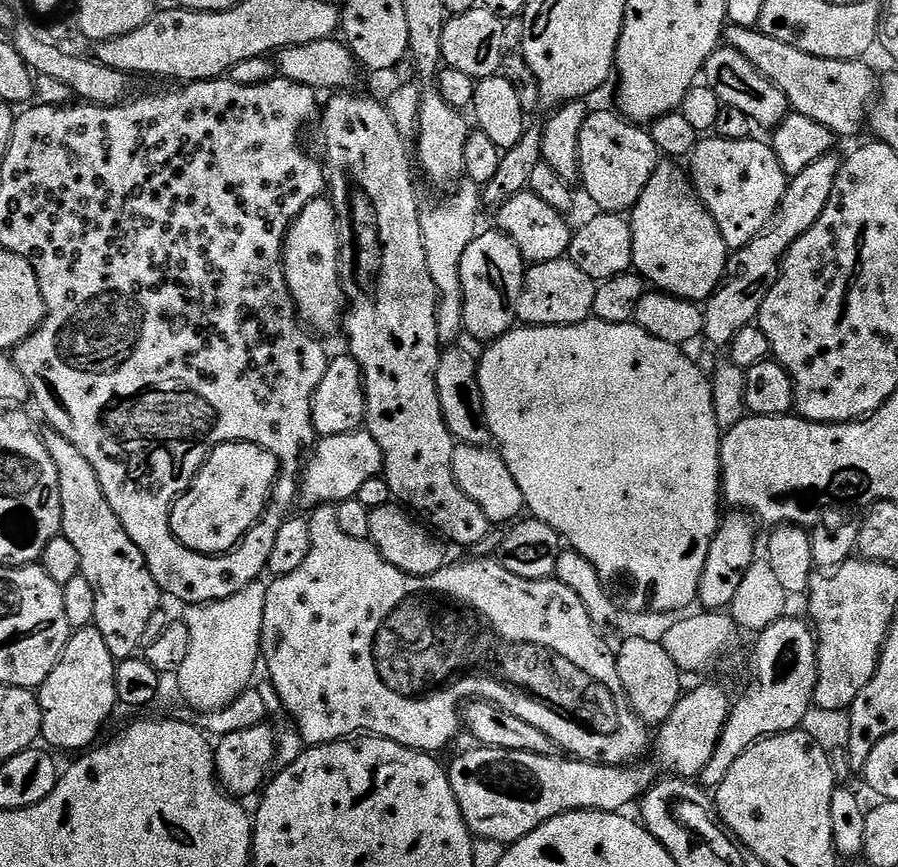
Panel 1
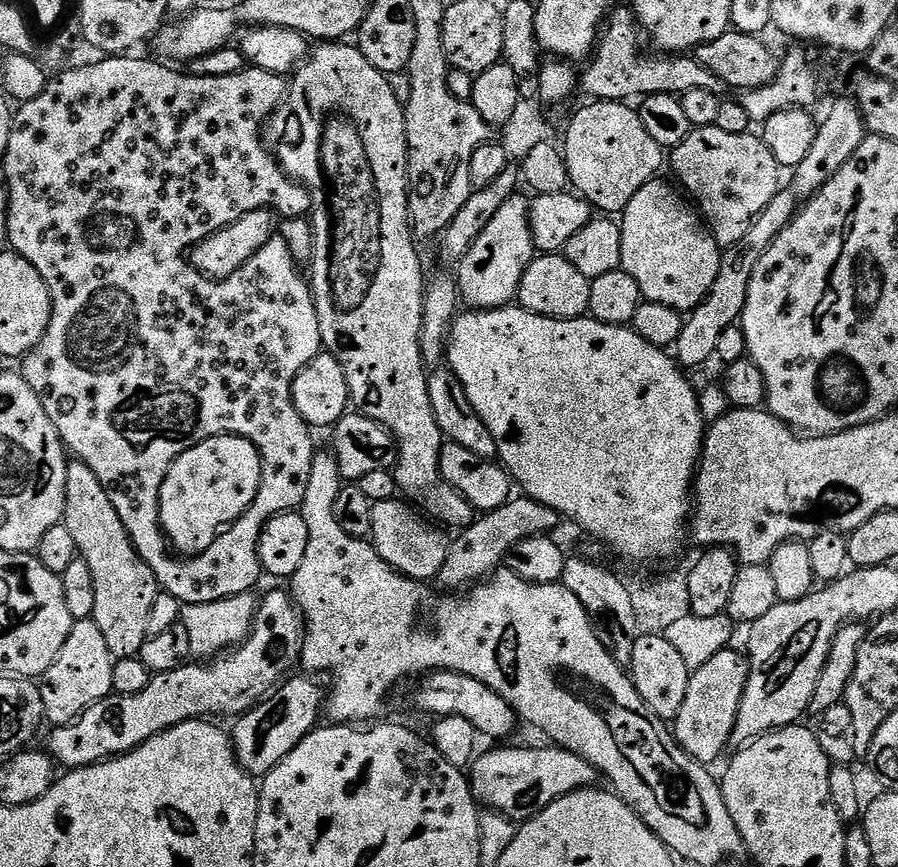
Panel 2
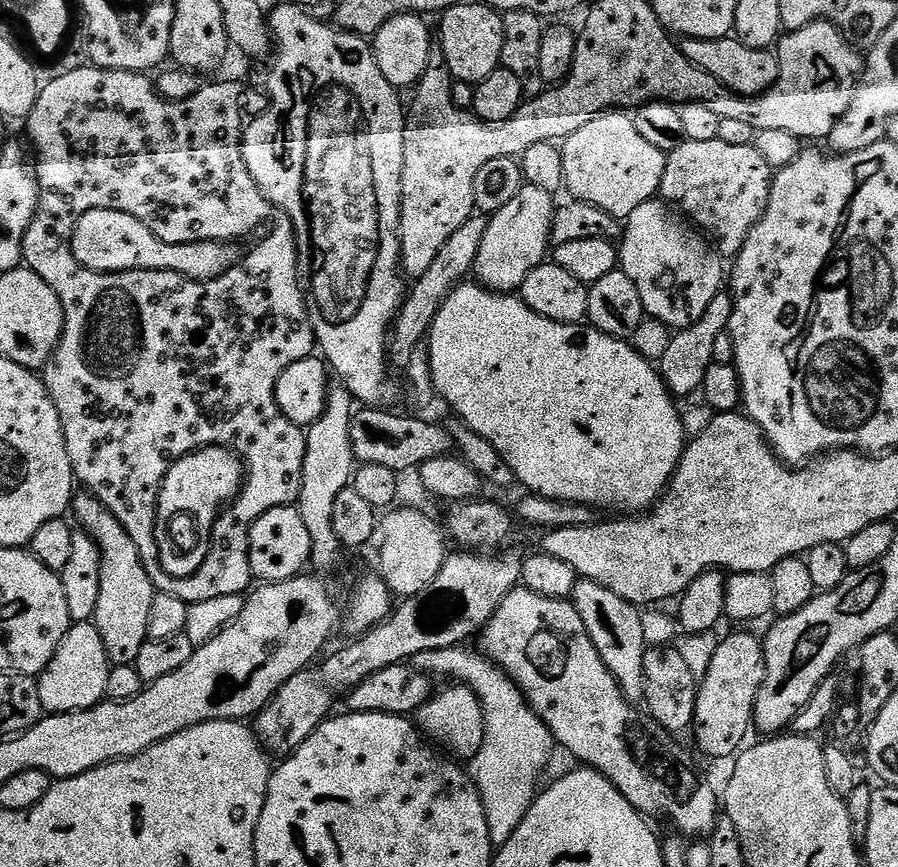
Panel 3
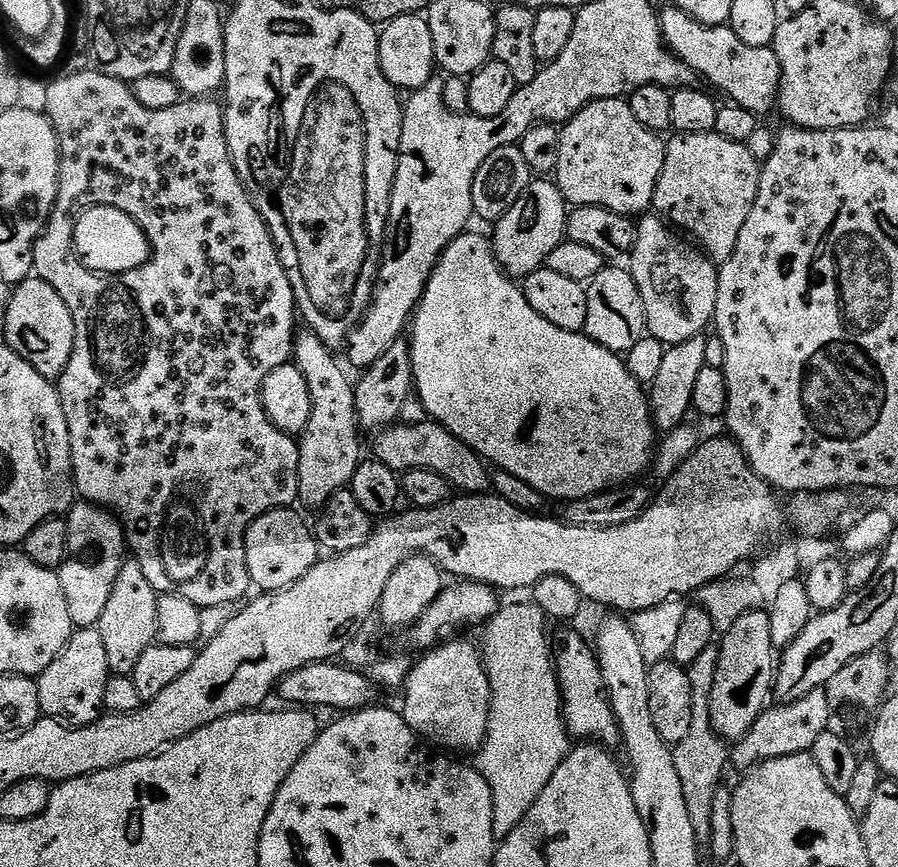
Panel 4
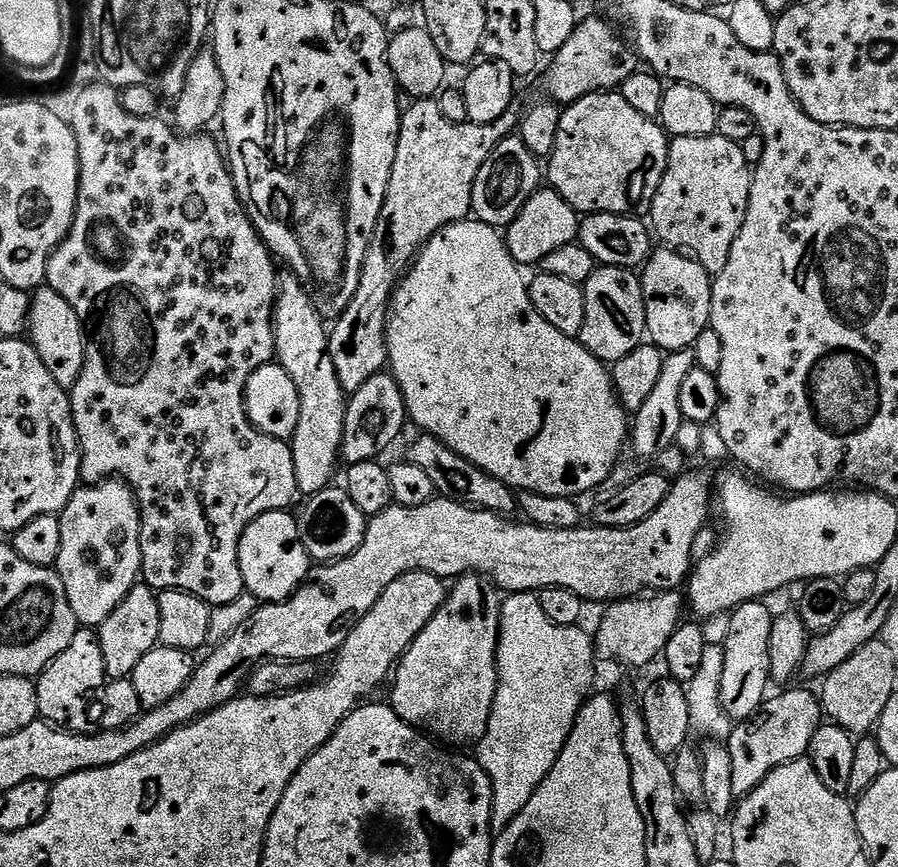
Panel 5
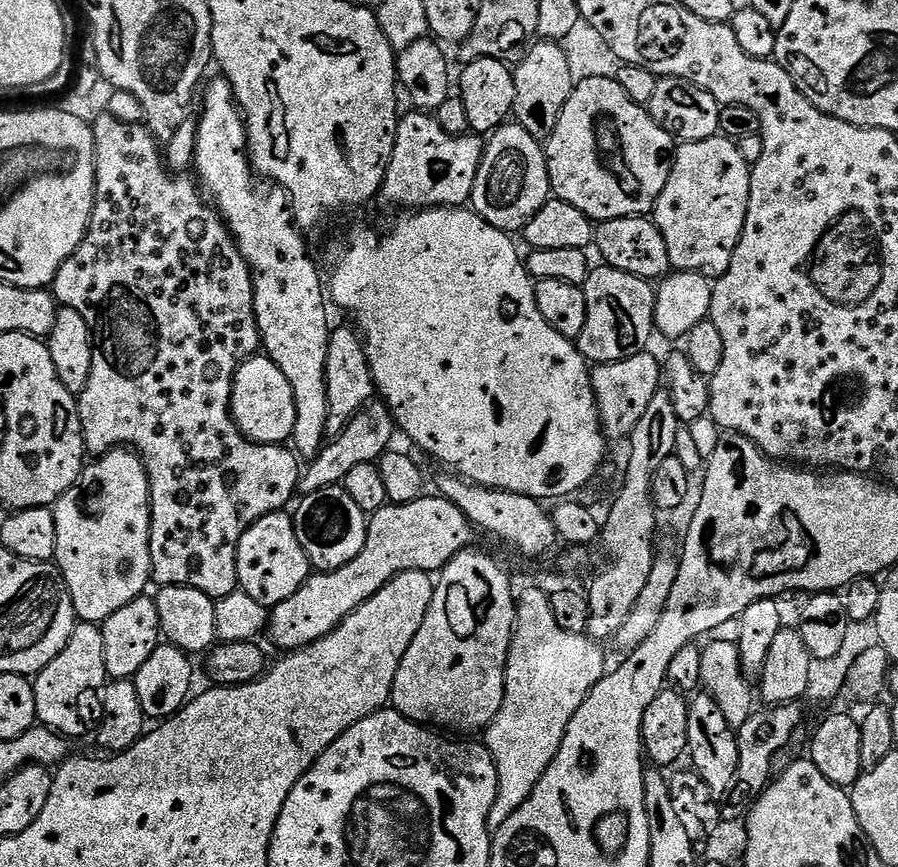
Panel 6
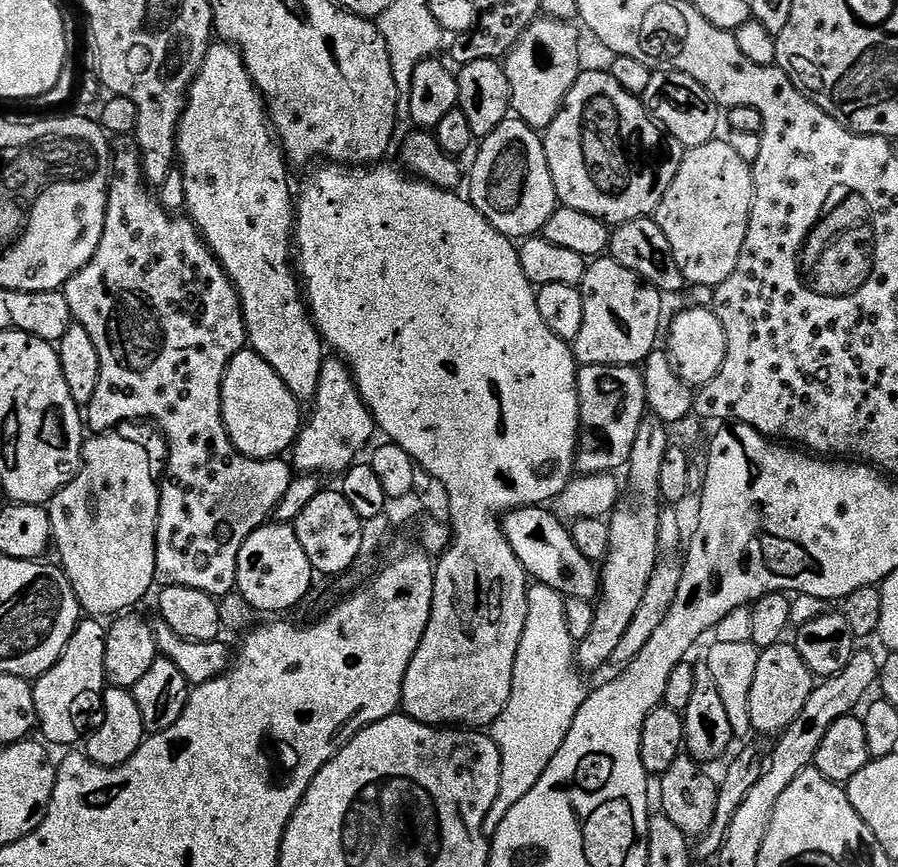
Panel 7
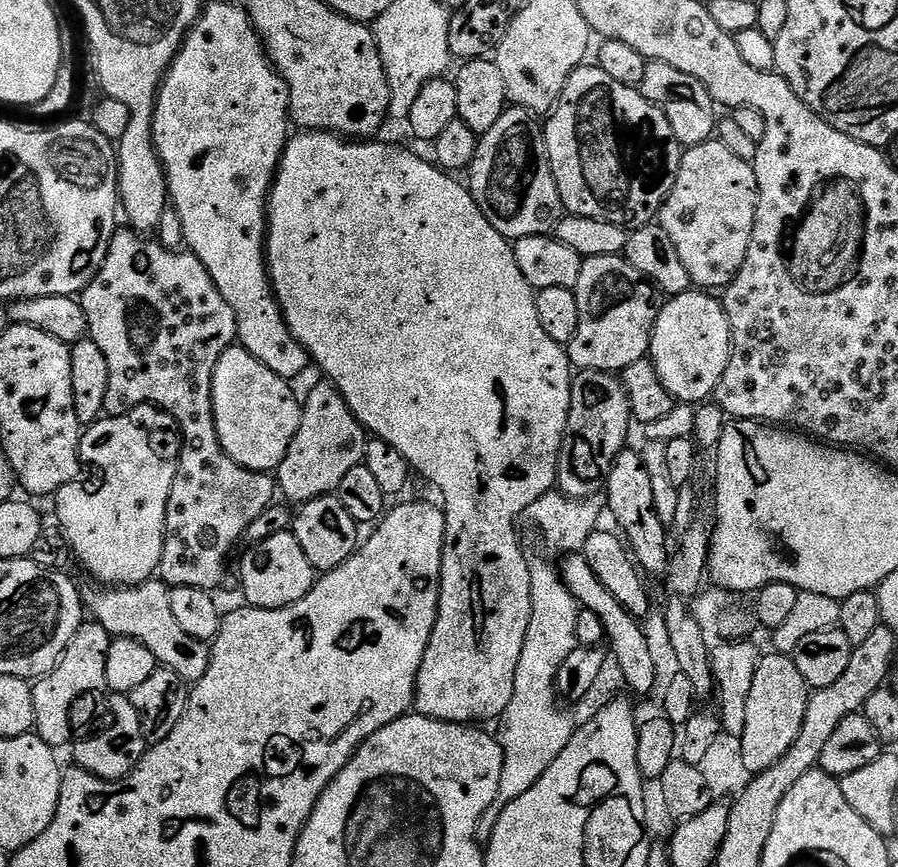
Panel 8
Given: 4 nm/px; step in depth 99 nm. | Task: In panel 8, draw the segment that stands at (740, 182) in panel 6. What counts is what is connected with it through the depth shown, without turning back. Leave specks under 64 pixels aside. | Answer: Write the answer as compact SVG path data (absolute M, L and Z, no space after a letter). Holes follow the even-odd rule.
M719 139L687 149L680 157L674 190L660 208L658 223L678 250L693 285L700 290L723 290L742 270L758 206L758 182L751 163L726 150Z

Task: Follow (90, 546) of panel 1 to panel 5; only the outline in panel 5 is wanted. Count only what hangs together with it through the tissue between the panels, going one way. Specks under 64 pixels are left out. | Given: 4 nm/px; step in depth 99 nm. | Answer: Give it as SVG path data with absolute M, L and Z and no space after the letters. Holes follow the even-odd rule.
M143 582L136 583L122 598L122 602L102 622L98 629L98 635L102 642L102 662L106 662L106 677L108 680L127 680L132 675L134 666L150 654L160 644L158 625L162 623L162 617L158 615L158 595L153 589Z

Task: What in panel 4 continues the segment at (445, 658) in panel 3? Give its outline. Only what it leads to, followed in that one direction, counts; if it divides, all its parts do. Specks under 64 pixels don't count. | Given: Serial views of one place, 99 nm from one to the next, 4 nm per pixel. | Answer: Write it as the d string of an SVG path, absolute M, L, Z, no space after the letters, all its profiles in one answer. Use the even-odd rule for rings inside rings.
M525 602L505 603L482 628L484 672L488 676L492 701L488 711L488 736L484 739L484 745L478 749L478 771L490 786L494 802L492 821L497 841L505 840L516 829L518 822L522 822L522 818L530 814L530 806L534 806L538 794L546 790L546 782L554 778L554 770L558 770L570 751L568 728L564 725L564 704L560 700L560 683L556 677L554 644L550 639L550 632L548 636L547 626L549 627L541 608Z

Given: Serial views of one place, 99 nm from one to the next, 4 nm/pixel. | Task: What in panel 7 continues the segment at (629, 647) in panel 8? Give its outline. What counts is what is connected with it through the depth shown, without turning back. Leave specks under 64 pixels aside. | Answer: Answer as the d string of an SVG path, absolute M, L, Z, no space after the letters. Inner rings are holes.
M543 505L513 508L503 513L502 523L508 550L523 564L529 577L550 586L568 598L595 601L599 597L600 579L595 563L575 545L571 529L553 509Z

